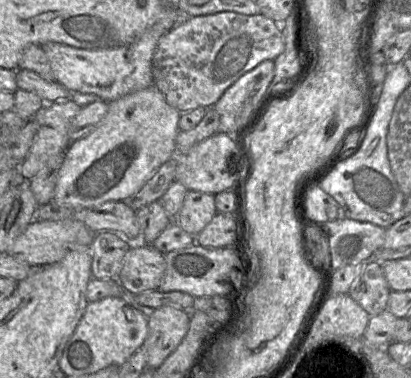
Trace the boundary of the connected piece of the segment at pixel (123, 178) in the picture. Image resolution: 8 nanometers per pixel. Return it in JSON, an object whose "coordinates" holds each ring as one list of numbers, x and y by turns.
{"coordinates":[[155,85,107,103,107,113,96,128,87,136,71,142,65,152,52,199,60,206,89,208,107,201,123,201,137,193,162,164,175,157,181,112,166,102]]}

